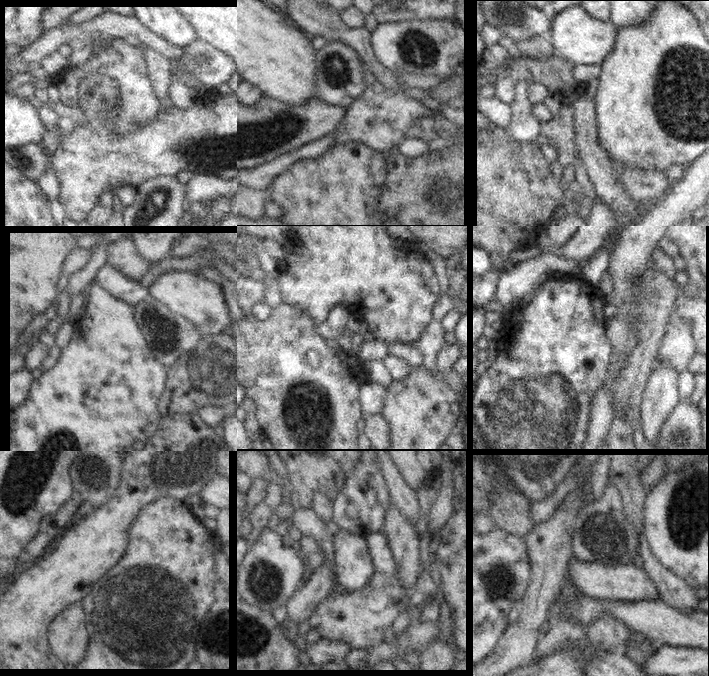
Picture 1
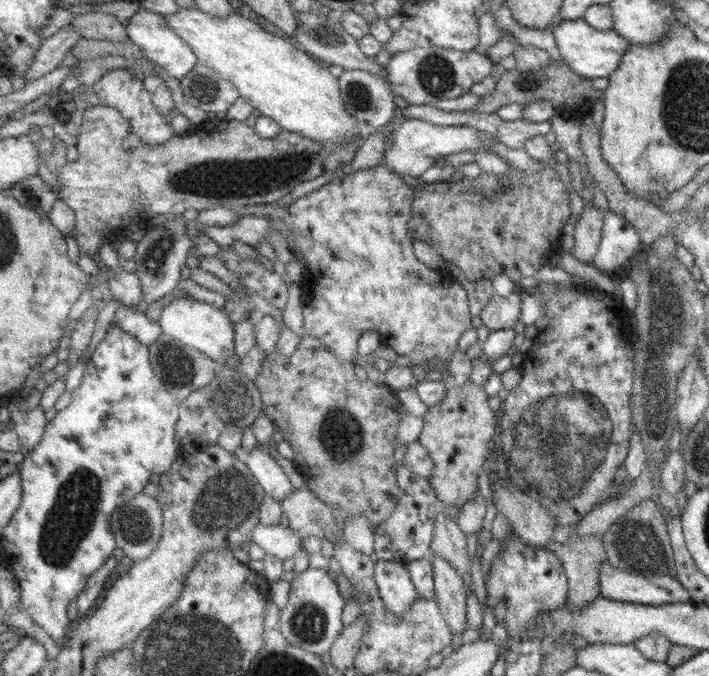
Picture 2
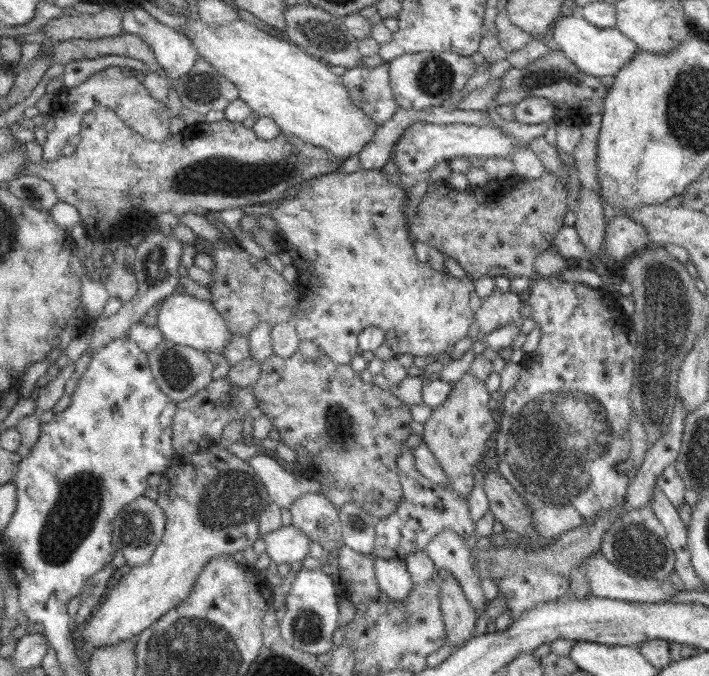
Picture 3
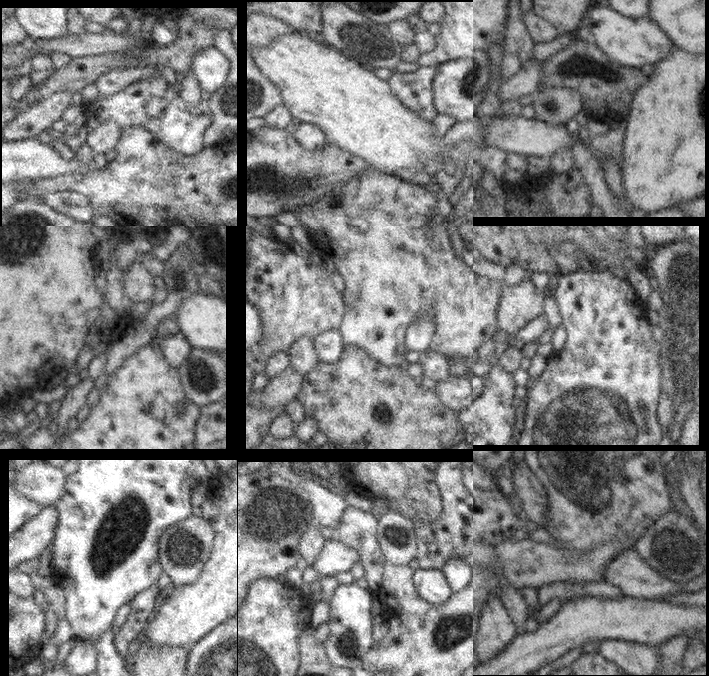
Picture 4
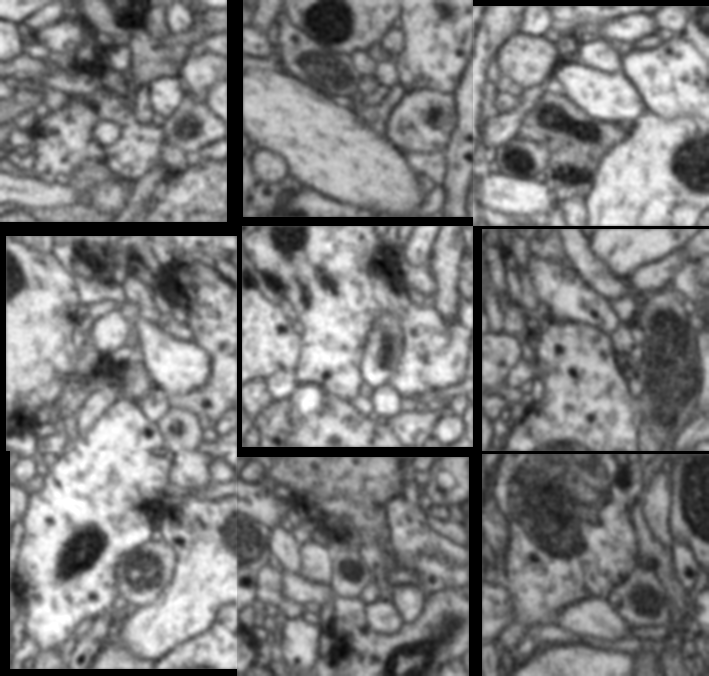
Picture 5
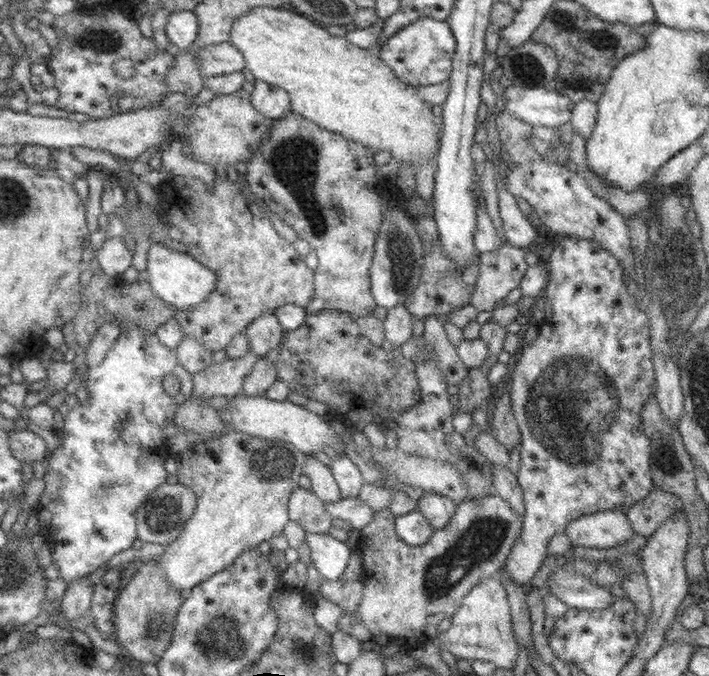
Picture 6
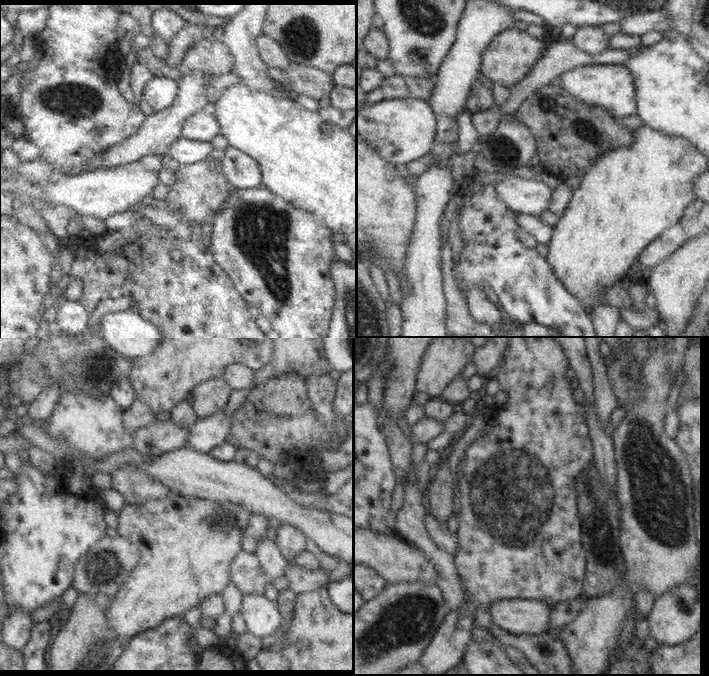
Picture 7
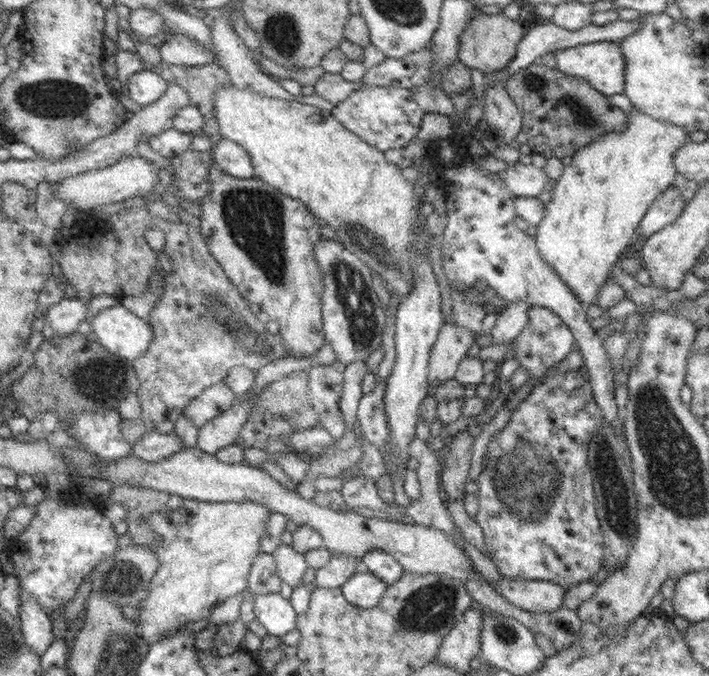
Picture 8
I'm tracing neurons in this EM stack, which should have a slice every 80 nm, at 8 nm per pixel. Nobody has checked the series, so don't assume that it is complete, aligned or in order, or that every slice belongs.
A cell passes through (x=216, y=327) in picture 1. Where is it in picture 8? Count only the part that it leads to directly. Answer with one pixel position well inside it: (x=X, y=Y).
(x=115, y=329)

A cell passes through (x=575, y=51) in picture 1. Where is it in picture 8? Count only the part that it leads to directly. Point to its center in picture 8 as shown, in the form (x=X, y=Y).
(x=601, y=64)

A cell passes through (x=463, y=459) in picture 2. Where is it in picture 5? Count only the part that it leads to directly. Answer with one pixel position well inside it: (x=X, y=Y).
(x=456, y=462)

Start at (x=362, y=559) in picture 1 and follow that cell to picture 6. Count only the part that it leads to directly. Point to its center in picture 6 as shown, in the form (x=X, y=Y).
(x=413, y=528)

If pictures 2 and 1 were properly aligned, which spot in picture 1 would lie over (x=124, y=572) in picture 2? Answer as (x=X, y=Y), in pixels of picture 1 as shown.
(x=81, y=523)

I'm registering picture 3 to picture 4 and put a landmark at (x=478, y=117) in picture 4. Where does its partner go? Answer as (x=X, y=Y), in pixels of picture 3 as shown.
(x=448, y=123)

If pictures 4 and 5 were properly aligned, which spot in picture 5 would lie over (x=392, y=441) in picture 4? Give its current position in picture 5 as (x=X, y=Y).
(x=339, y=488)

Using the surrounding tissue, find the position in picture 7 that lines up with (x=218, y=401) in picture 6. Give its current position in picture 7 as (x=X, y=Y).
(x=165, y=457)

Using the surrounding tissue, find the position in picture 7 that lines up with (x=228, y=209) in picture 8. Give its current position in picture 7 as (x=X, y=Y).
(x=235, y=219)

